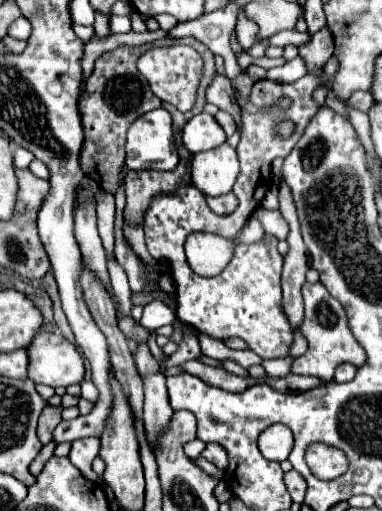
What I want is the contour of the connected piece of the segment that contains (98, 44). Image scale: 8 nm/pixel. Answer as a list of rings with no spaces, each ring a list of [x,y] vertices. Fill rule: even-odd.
[[[158,29],[158,31],[146,31],[146,33],[110,33],[108,37],[98,37],[96,33],[84,43],[84,59],[80,59],[80,65],[82,65],[82,75],[84,75],[84,81],[80,85],[80,93],[84,93],[84,83],[88,81],[88,75],[92,75],[92,67],[96,63],[96,59],[106,53],[106,51],[112,51],[120,45],[142,45],[142,43],[150,43],[154,39],[162,39],[167,37],[168,31]]]

